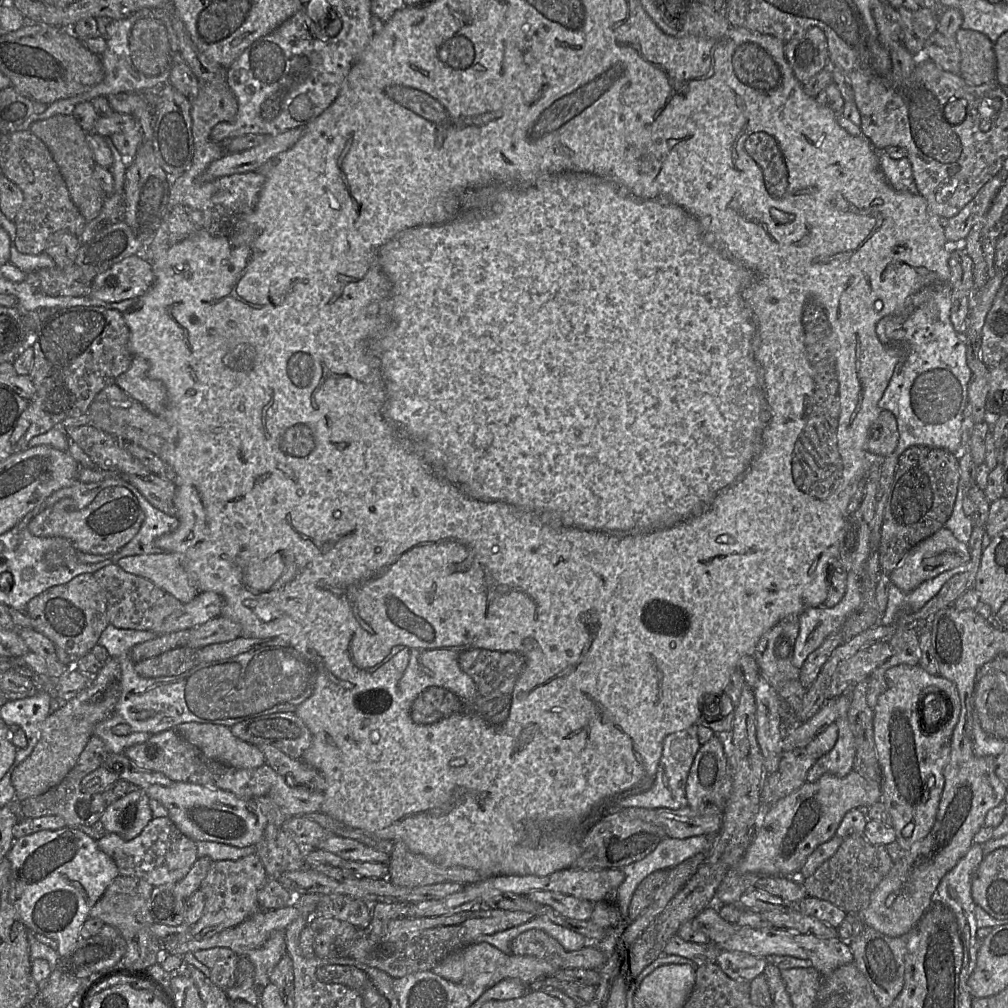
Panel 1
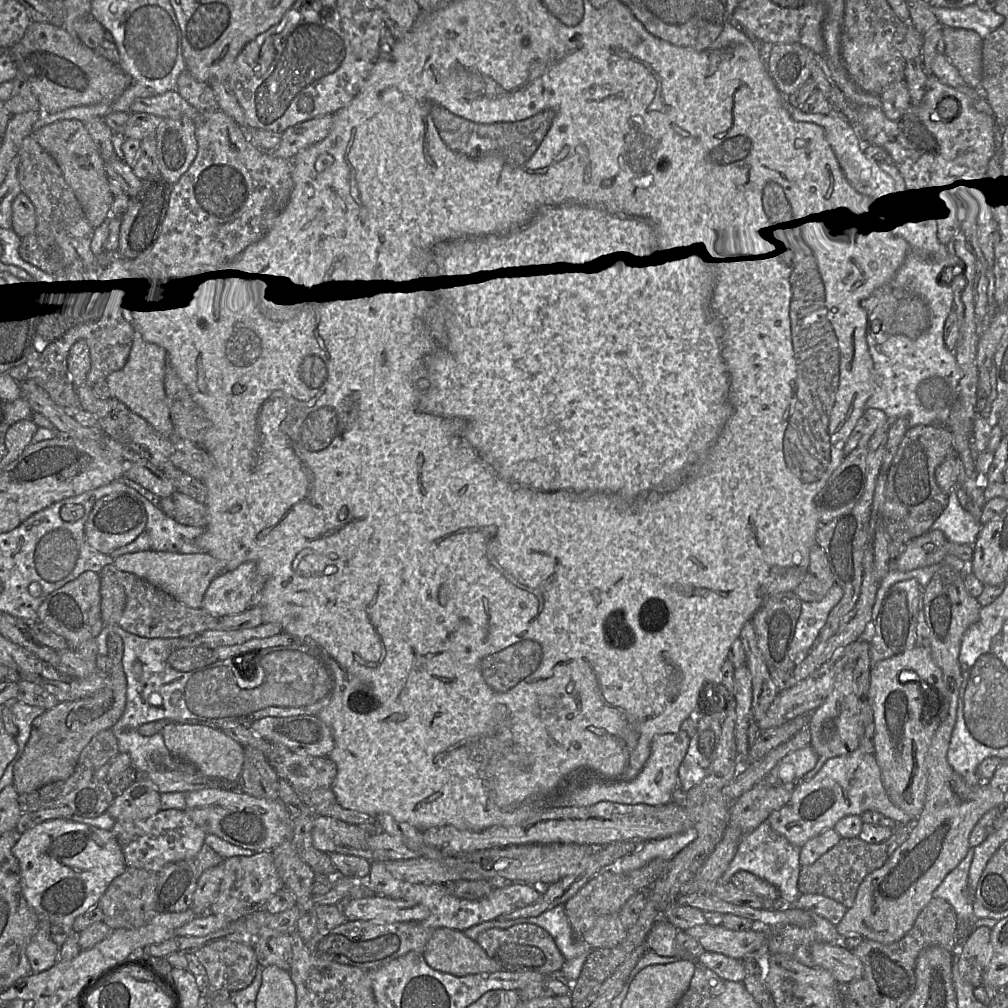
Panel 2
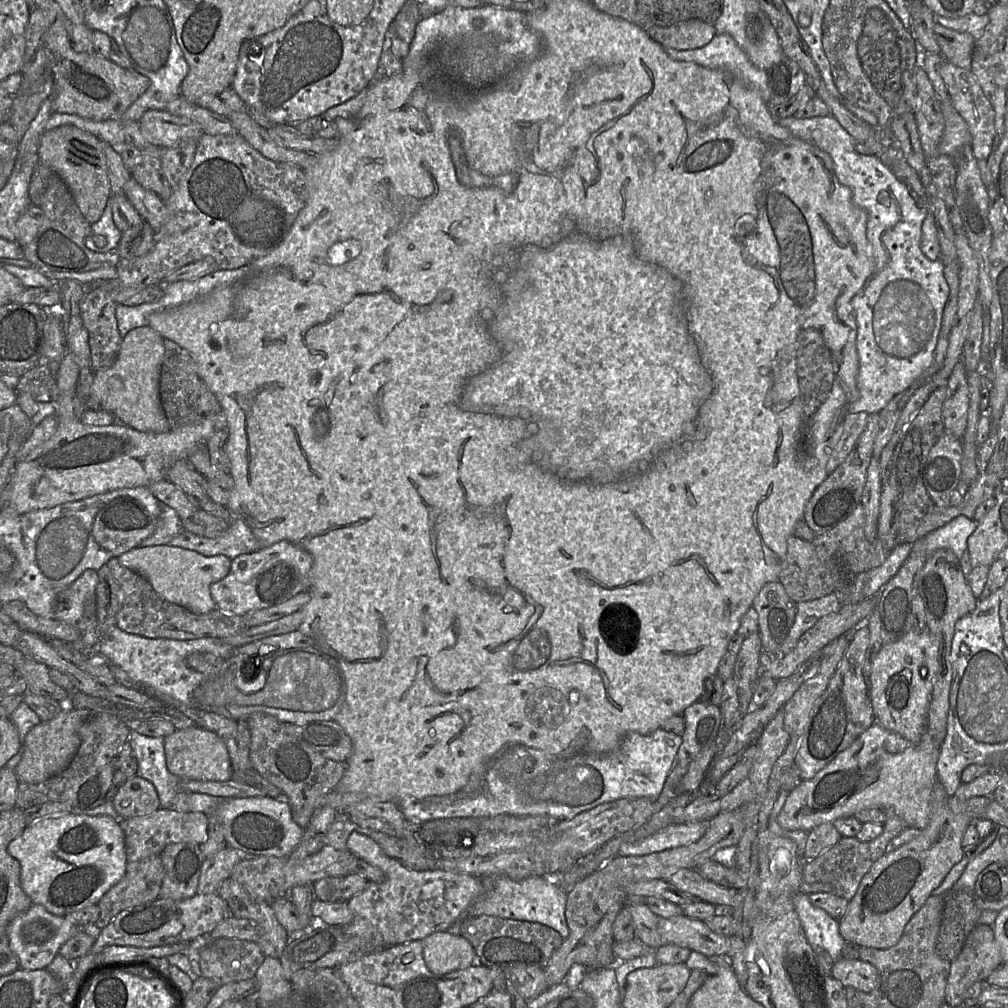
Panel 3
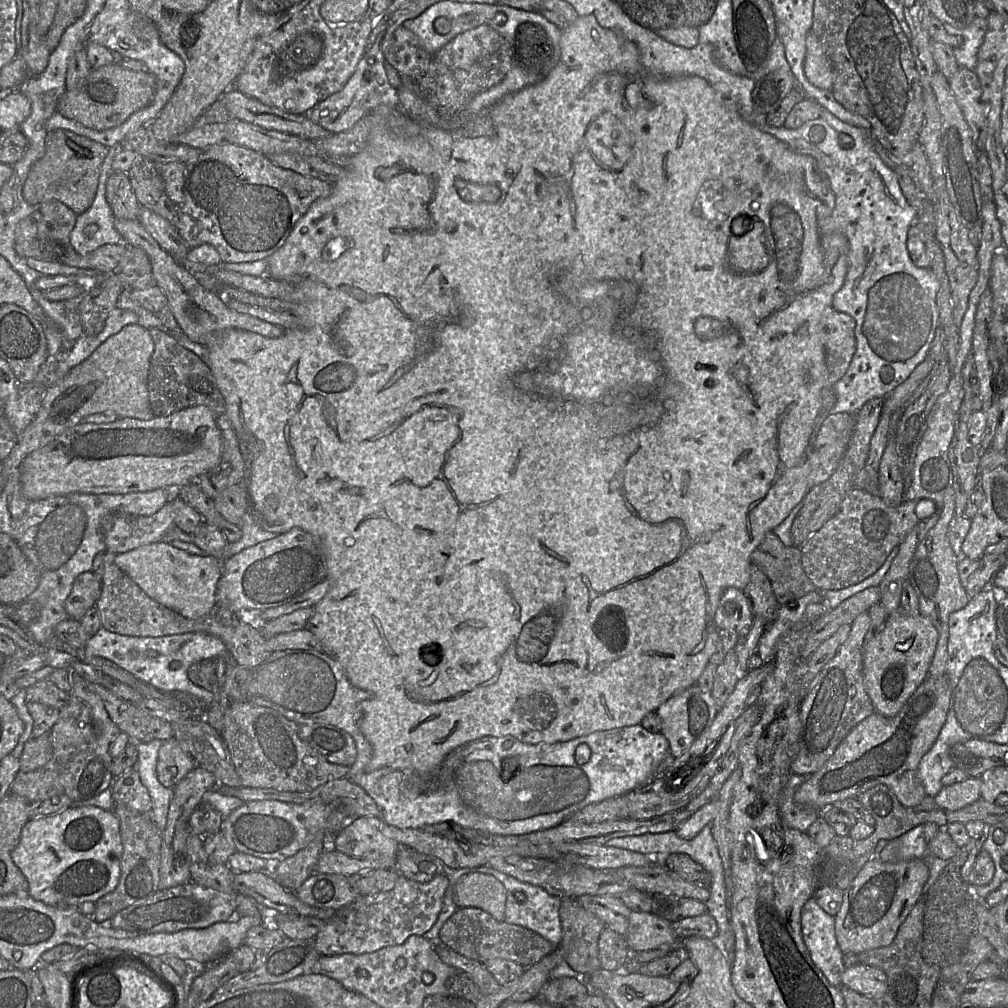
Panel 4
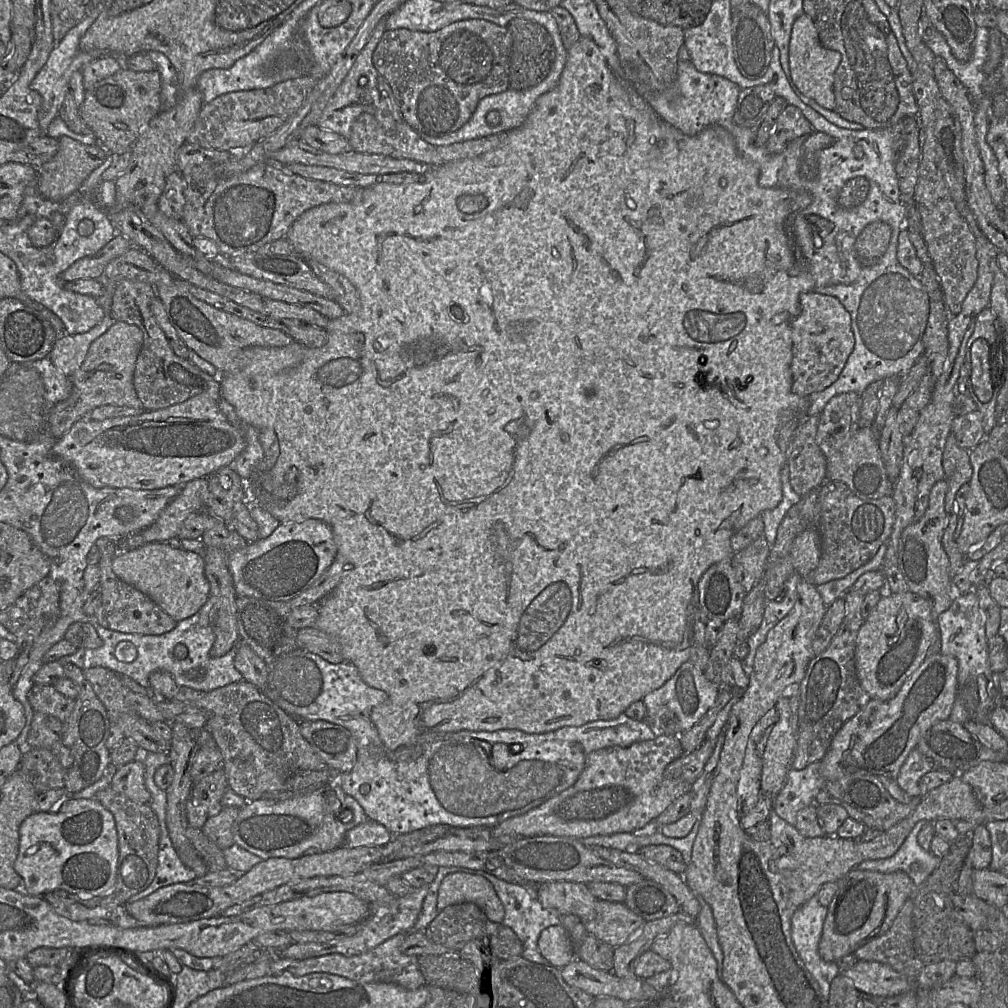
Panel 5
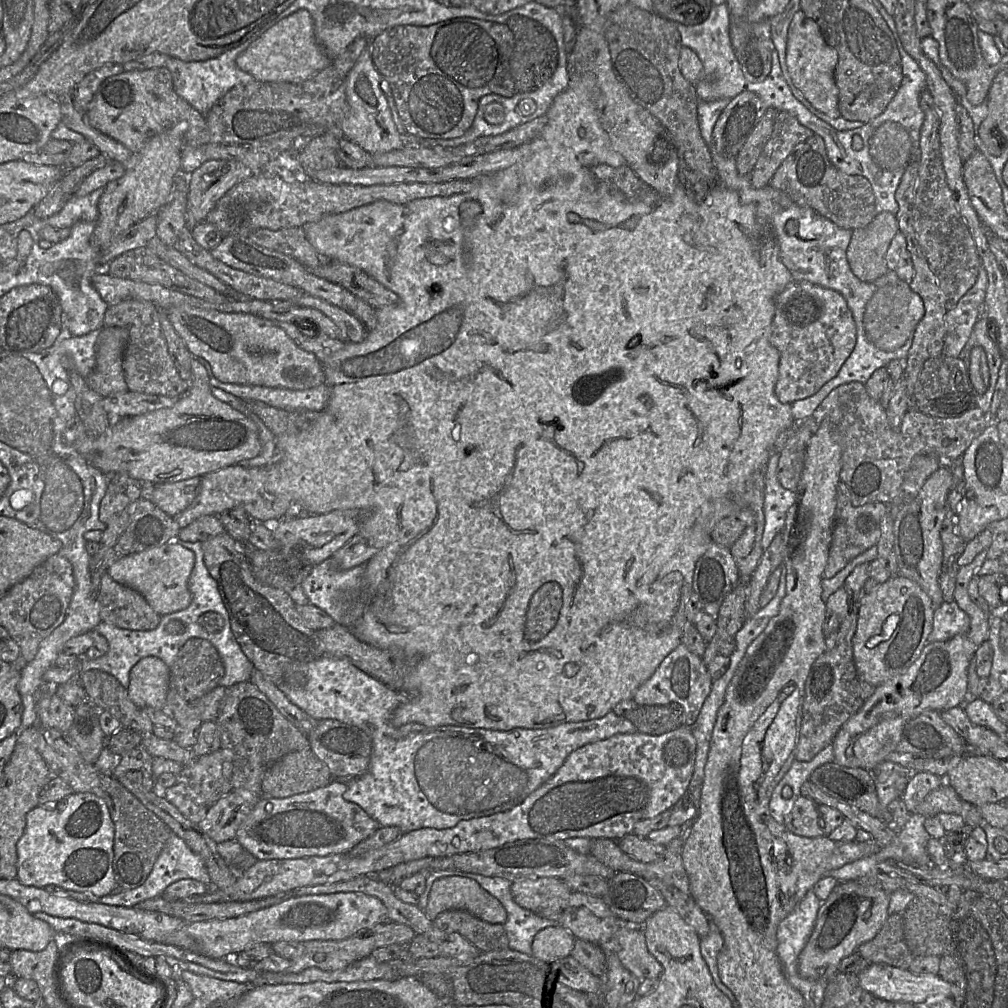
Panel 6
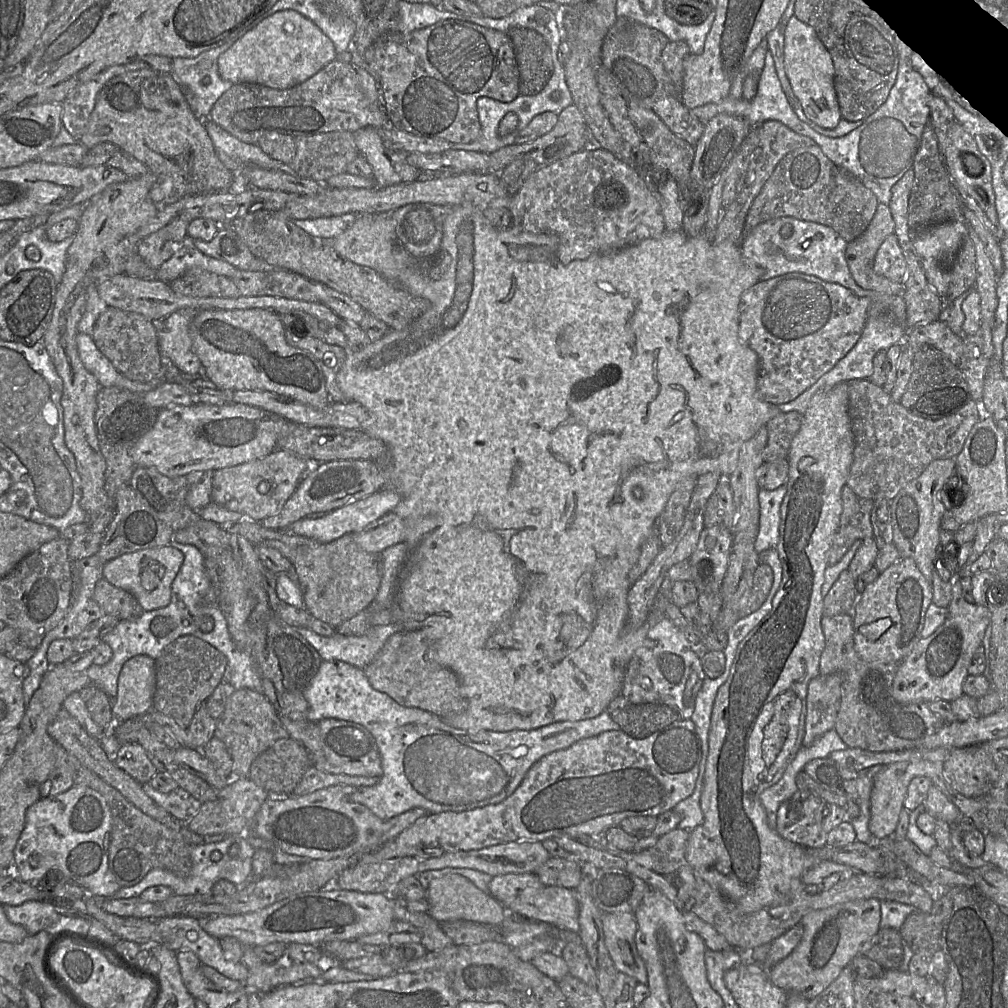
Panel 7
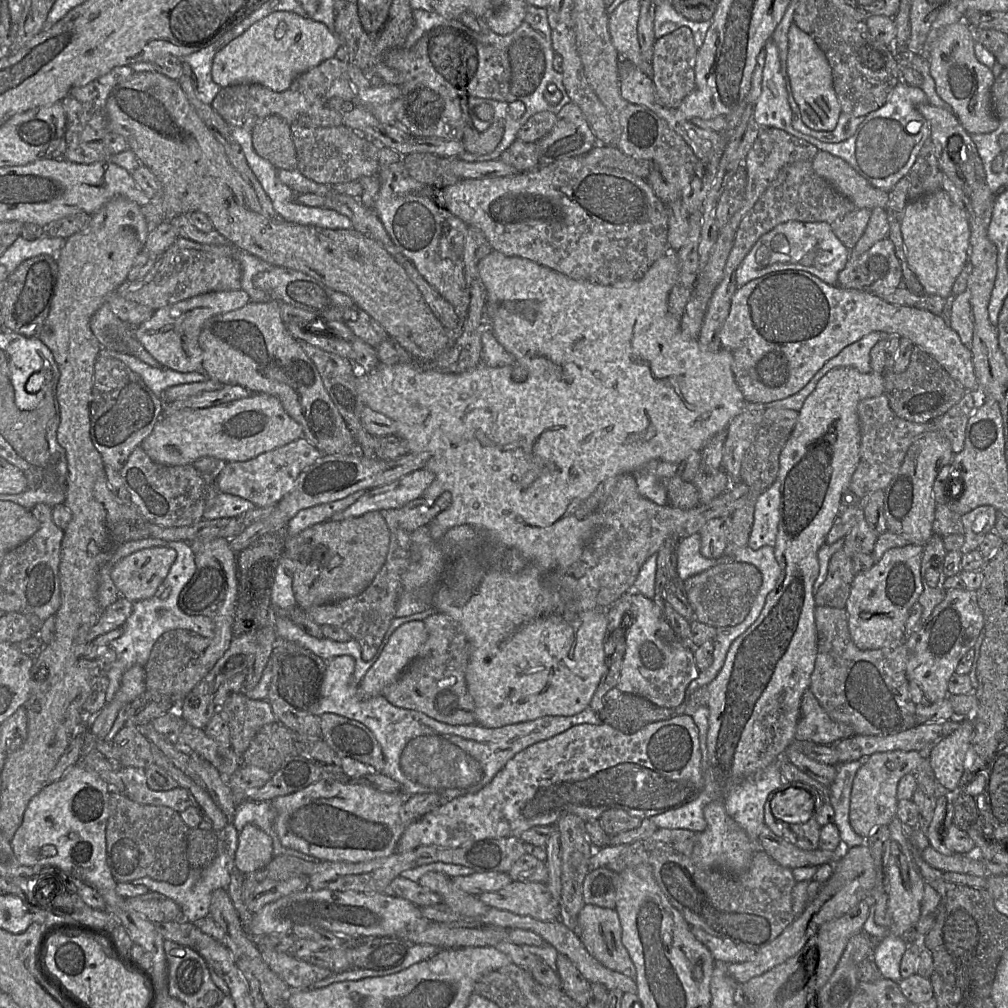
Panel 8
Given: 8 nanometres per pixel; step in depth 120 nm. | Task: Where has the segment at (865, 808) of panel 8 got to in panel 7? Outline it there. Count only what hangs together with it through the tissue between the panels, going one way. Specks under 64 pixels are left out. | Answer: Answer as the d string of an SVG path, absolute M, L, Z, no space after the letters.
M918 760L891 763L886 765L886 767L873 779L870 795L869 830L876 839L893 836L900 812L903 809L903 802L907 794L909 783L917 776L929 778L933 785L940 789L947 799L959 809L963 816L971 816L983 808L983 800L965 797L952 788L944 776L942 762Z

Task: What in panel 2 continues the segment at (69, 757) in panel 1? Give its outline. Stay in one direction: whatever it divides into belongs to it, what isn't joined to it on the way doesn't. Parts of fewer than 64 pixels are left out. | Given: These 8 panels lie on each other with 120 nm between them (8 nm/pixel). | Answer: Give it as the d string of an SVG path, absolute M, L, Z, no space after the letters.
M110 633L107 638L108 657L112 661L112 669L106 677L105 686L96 693L69 702L59 702L52 709L46 710L32 722L30 738L25 749L13 769L13 786L18 794L27 794L39 788L71 776L83 749L100 731L111 729L121 718L126 705L127 680L122 666L124 646L121 638Z

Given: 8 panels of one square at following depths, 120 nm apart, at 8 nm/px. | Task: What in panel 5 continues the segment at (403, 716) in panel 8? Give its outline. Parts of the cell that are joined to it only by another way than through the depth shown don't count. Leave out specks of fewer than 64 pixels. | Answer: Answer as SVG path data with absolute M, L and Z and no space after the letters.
M295 649L267 665L267 682L260 690L287 714L299 721L332 722L352 733L357 744L357 760L351 771L338 773L339 784L345 793L361 805L368 819L383 825L392 835L402 835L438 824L461 828L496 826L508 818L526 814L542 806L573 786L590 753L603 748L628 747L662 735L646 722L621 714L611 720L564 727L542 734L529 734L516 729L449 732L428 742L421 755L412 759L411 751L405 748L391 751L384 746L371 721L370 713L375 706L387 699L387 694L367 685L352 663L332 664L319 655Z

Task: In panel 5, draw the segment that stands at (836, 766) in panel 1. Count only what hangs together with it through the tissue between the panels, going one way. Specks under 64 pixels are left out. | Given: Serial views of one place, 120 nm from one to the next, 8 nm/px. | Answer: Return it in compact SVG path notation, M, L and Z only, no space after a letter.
M850 589L845 593L844 599L846 613L840 629L827 649L811 659L800 683L799 737L792 762L792 768L796 770L802 770L812 763L821 761L843 724L871 700L858 679L855 666L857 635L866 620L861 611L864 594Z

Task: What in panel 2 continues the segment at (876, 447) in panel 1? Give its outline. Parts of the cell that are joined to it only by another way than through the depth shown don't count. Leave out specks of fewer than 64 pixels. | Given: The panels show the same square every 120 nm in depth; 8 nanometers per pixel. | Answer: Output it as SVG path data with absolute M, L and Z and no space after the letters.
M866 409L844 446L844 455L847 456L860 446L868 445L876 430L883 426L890 426L888 416L878 409Z

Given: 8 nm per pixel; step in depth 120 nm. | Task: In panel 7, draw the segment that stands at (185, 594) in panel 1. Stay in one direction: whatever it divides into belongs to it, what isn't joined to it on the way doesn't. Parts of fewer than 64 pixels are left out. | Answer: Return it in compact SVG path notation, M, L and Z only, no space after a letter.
M169 545L123 554L105 563L103 578L131 593L144 611L166 607L171 601L171 585L184 561L183 553Z

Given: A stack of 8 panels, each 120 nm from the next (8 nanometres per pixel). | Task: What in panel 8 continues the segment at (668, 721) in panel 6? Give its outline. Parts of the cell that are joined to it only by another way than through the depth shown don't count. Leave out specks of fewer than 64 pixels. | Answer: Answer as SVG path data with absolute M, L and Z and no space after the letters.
M622 693L618 699L604 703L597 715L602 723L633 734L648 724L672 718L676 710L660 707L635 694Z

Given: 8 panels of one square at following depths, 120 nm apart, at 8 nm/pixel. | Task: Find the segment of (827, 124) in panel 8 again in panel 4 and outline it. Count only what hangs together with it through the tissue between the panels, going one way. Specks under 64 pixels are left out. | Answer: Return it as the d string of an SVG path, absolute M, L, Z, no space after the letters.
M813 31L806 36L804 73L814 86L824 90L832 90L833 65Z

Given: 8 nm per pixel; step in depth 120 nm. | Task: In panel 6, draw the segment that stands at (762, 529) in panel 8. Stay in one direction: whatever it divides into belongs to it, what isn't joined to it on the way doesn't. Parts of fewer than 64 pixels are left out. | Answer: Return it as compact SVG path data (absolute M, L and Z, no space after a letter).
M773 452L764 477L765 492L763 511L765 525L762 536L764 550L784 527L787 511L796 501L796 493L784 488L777 478L777 466L781 452Z

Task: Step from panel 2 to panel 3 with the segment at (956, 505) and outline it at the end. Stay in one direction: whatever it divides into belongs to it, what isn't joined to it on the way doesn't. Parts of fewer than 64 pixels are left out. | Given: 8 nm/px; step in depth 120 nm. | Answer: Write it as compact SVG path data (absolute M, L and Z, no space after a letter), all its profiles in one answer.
M960 515L946 525L929 532L922 540L925 545L926 560L940 549L949 549L960 560L967 550L967 541L977 528L977 521Z

